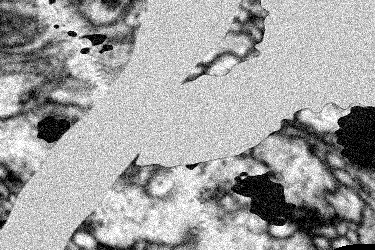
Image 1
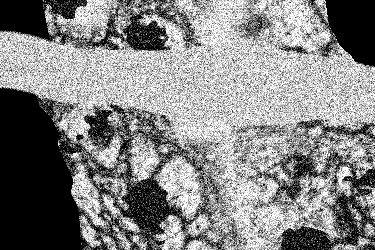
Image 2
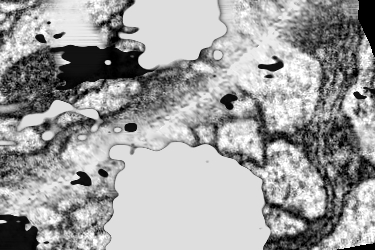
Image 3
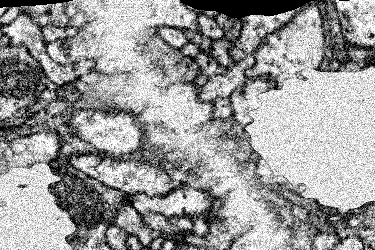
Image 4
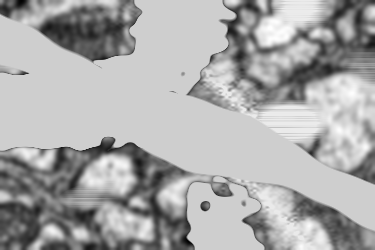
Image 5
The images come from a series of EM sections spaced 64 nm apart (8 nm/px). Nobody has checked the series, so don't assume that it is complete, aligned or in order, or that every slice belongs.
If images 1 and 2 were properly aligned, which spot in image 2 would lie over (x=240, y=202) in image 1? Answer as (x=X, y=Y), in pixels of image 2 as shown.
(x=309, y=152)

